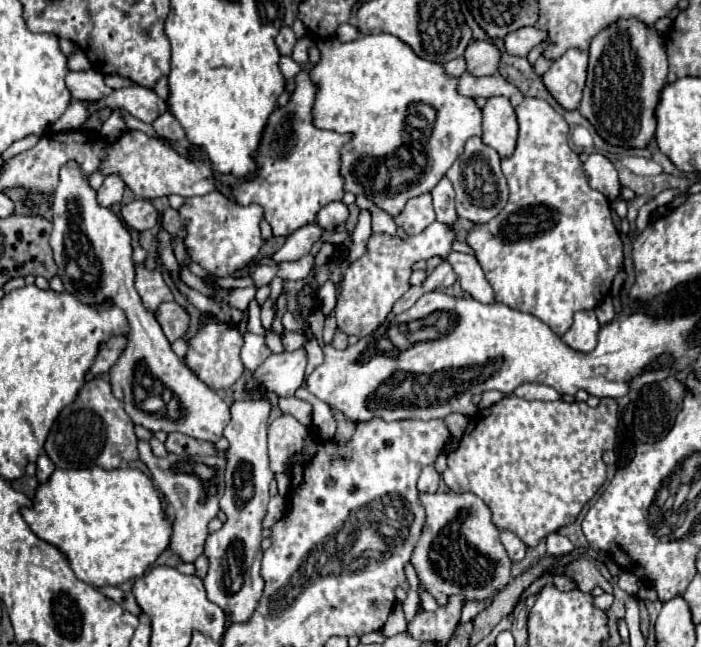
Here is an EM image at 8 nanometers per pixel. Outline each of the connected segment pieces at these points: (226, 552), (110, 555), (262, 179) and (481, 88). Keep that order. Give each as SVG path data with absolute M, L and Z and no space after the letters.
M261 397L235 401L231 405L231 421L225 427L225 437L229 439L227 449L227 473L225 473L225 495L221 497L221 511L227 515L223 527L209 535L205 543L205 555L209 559L209 571L203 579L209 601L217 603L231 619L231 623L243 623L251 619L259 597L263 593L261 577L261 523L267 513L269 503L269 483L273 471L267 459L267 417L269 401Z
M101 467L65 471L57 469L45 485L37 487L33 507L21 509L23 519L31 527L31 531L49 545L55 545L63 557L67 557L75 575L95 587L105 585L121 585L125 581L141 577L149 565L157 561L157 557L169 547L171 541L171 517L167 517L159 493L153 481L139 469L121 467L113 471L105 471Z
M303 69L297 75L297 87L283 109L275 109L265 127L255 161L259 163L259 177L249 183L237 183L235 177L223 175L237 197L239 205L257 203L265 211L265 219L275 237L289 237L299 227L313 223L321 207L331 201L343 199L343 177L339 175L339 149L351 139L351 135L339 135L335 131L321 131L313 127L311 109L315 99L315 85L309 79L309 71Z
M463 73L459 77L459 95L463 97L493 97L493 95L503 95L511 97L517 93L517 87L505 81L503 77L473 77L469 73Z

